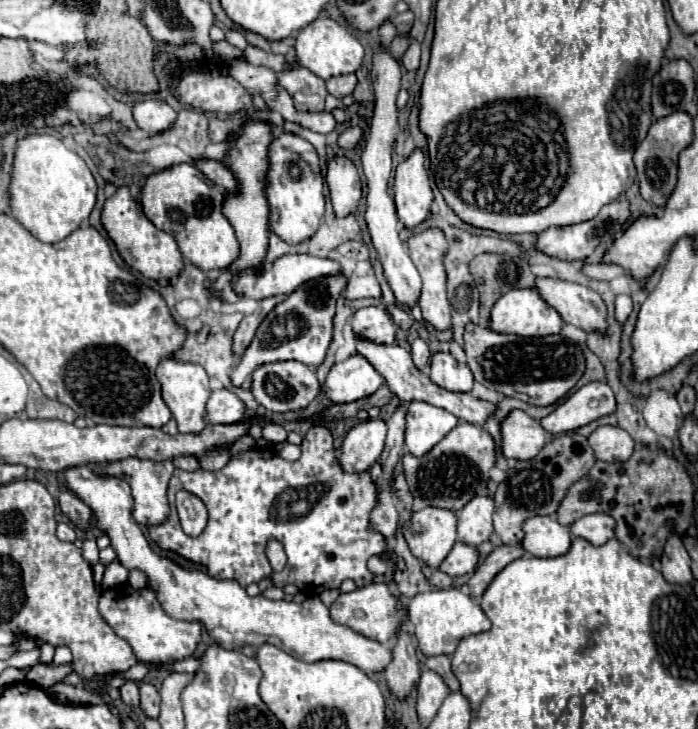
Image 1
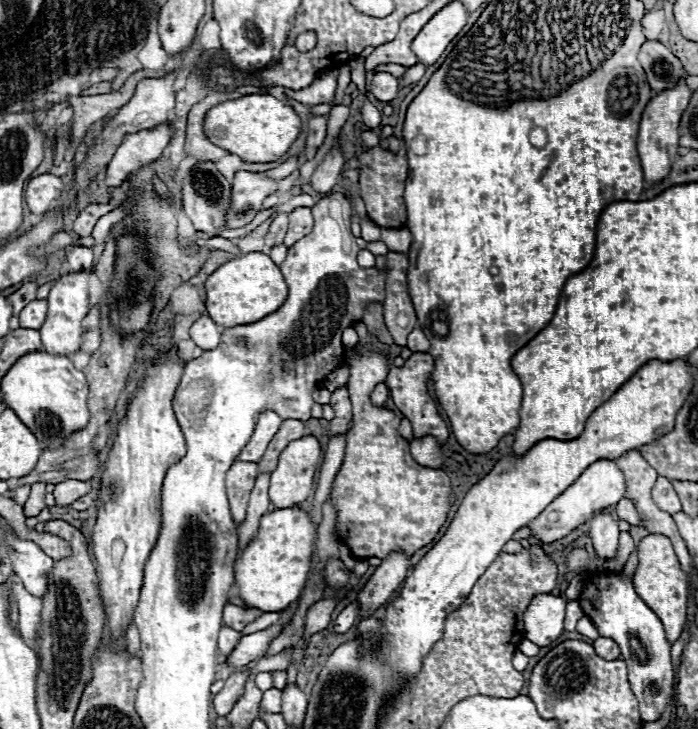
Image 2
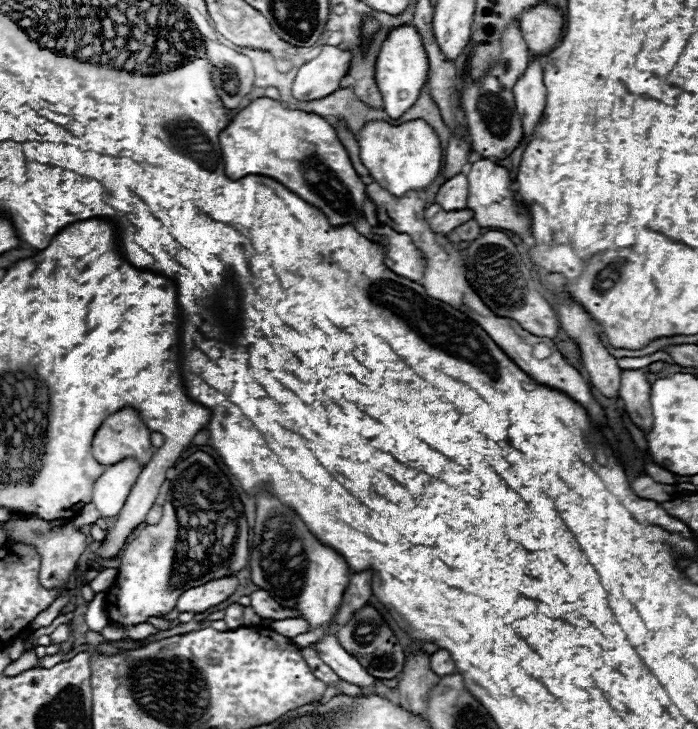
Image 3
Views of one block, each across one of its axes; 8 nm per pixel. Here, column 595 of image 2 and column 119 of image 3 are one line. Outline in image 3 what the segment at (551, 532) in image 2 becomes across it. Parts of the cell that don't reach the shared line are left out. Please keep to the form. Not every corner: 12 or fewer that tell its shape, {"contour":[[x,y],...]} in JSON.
{"contour":[[122,460],[92,486],[102,518],[118,516],[142,466]]}

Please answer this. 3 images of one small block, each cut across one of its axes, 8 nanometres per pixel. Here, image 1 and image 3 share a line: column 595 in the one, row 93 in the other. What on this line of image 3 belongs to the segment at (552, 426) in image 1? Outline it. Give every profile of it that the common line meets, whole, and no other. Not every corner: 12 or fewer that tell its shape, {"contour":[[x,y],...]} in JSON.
{"contour":[[416,28],[390,30],[376,60],[386,114],[414,106],[428,56]]}

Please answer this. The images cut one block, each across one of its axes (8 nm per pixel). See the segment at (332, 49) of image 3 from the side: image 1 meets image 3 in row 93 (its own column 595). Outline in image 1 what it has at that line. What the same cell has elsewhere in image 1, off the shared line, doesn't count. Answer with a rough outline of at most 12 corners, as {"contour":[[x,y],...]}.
{"contour":[[536,278],[566,324],[606,332],[608,310],[592,288]]}

